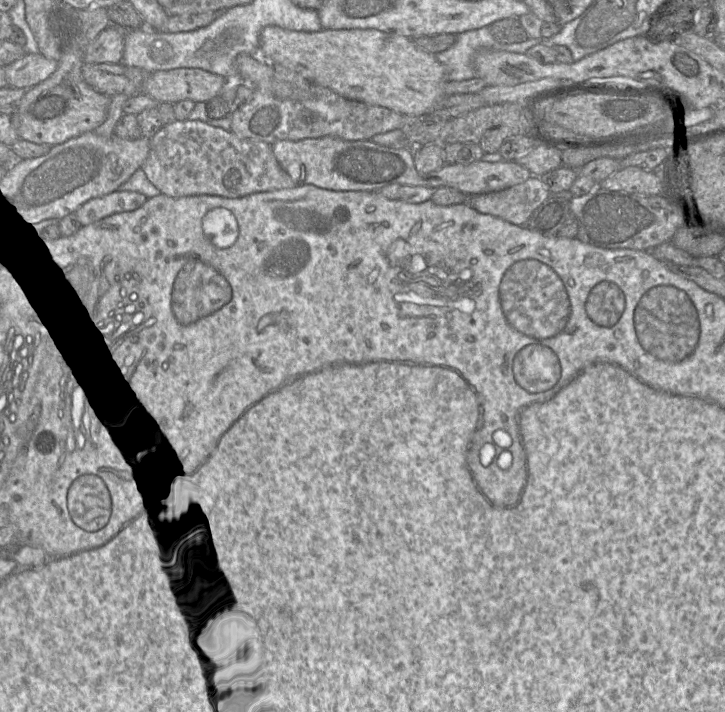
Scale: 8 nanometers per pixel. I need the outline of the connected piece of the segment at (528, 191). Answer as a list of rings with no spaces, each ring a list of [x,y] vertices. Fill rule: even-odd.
[[[531,176],[525,182],[501,191],[468,196],[466,202],[479,213],[523,226],[549,195],[540,178]]]

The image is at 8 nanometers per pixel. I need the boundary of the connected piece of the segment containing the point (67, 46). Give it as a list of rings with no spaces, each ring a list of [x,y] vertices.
[[[74,38],[65,40],[58,67],[46,80],[27,89],[16,104],[22,140],[50,146],[64,143],[83,133],[94,131],[106,119],[111,97],[96,91],[82,76],[82,50]]]

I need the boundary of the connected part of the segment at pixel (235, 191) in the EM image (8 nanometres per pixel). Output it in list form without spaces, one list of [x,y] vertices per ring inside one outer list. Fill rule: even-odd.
[[[176,120],[164,125],[150,139],[150,151],[141,169],[163,195],[173,198],[193,195],[239,198],[297,186],[280,166],[270,144],[239,138],[231,131],[200,120]]]

